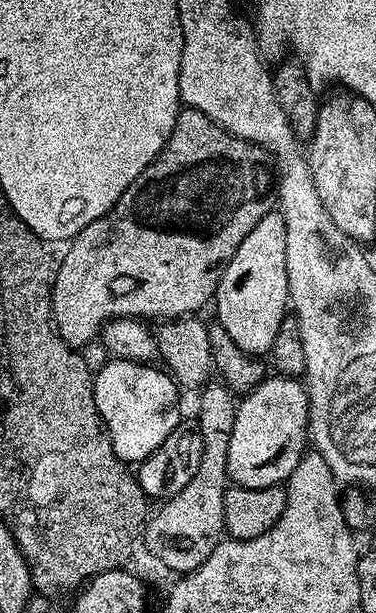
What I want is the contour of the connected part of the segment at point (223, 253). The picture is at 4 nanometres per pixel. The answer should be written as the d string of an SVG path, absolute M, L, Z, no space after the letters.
M191 107L179 110L176 125L172 129L164 149L160 149L160 153L150 162L148 169L144 169L144 173L140 173L140 177L136 177L136 181L132 185L128 185L128 189L124 189L124 193L118 198L116 205L112 205L112 209L107 215L102 215L96 221L92 221L92 225L88 225L80 234L69 240L67 247L70 248L67 249L62 264L59 267L57 264L56 270L53 272L50 289L50 314L54 320L54 329L58 332L59 337L69 347L82 349L82 346L89 339L97 340L102 328L115 317L142 321L149 321L148 319L173 321L193 316L209 299L211 302L218 290L218 282L222 279L222 268L232 257L232 253L236 253L236 249L240 249L240 241L244 241L246 236L248 230L246 211L253 209L258 195L264 194L269 187L271 190L272 171L270 179L270 171L266 168L266 159L268 163L266 148L228 133L220 125L213 123L204 113Z

